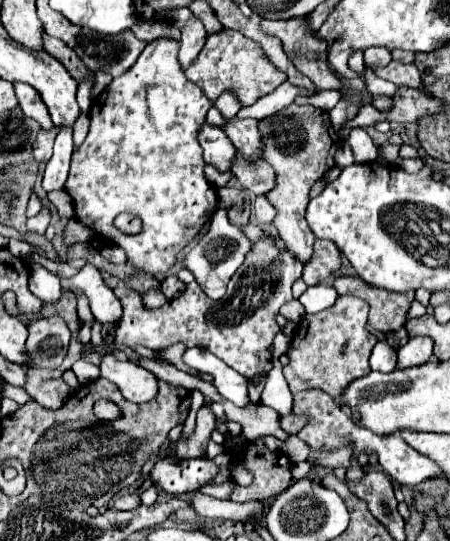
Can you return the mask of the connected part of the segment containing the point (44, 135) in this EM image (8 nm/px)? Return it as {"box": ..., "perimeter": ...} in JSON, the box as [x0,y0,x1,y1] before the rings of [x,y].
{"box":[32,126,60,162],"perimeter":[[[56,126],[52,130],[40,130],[38,136],[36,136],[36,142],[32,144],[32,156],[38,160],[38,162],[48,162],[50,156],[52,156],[52,144],[54,144],[54,138],[60,130],[56,130]]]}

